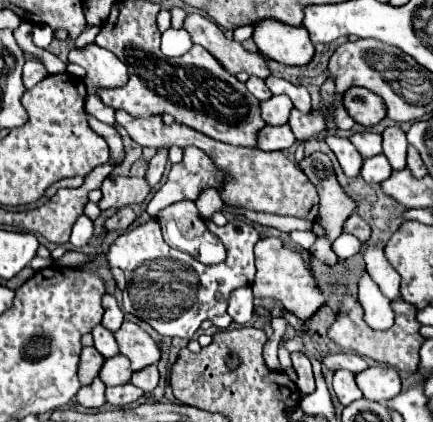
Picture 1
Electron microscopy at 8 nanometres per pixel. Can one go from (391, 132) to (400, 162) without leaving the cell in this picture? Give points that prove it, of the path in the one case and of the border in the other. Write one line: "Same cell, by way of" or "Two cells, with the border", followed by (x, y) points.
Same cell, by way of (396, 146)

